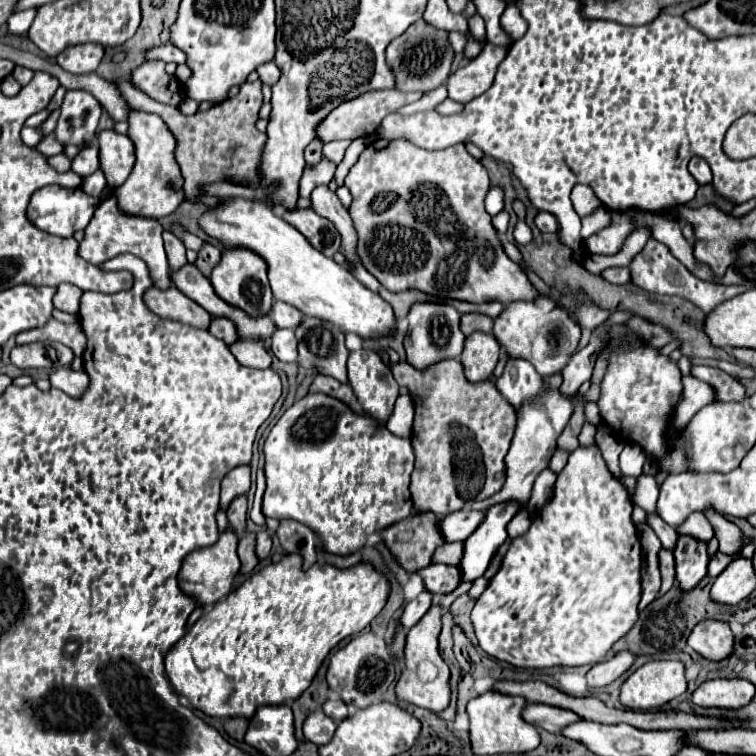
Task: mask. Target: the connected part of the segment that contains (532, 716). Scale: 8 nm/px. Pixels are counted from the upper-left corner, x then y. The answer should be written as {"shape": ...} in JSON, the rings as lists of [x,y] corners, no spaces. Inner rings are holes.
{"shape":[[[529,703],[523,707],[523,719],[535,727],[547,729],[551,733],[561,733],[563,727],[579,721],[579,715],[569,713],[565,709],[559,707],[549,707],[549,705],[541,705],[541,703]]]}

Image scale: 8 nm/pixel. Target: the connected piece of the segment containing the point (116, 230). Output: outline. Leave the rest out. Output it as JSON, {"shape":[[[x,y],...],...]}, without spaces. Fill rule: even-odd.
{"shape":[[[109,197],[107,201],[101,201],[99,207],[95,209],[93,219],[85,229],[85,237],[79,243],[79,255],[93,265],[101,265],[101,263],[117,257],[121,253],[137,255],[149,265],[149,271],[151,271],[151,277],[155,279],[155,285],[159,289],[167,289],[167,287],[171,287],[171,279],[169,279],[169,265],[167,265],[161,233],[163,233],[163,227],[159,225],[159,221],[147,219],[147,217],[123,215],[117,207],[117,199]]]}

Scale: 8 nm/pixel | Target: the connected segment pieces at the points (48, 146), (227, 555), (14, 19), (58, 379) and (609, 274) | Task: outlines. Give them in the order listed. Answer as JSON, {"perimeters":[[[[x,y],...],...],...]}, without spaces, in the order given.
{"perimeters":[[[[49,133],[39,145],[37,149],[45,155],[45,157],[51,157],[51,155],[57,155],[57,153],[63,153],[65,145],[61,145],[59,141],[55,141],[55,133]]],[[[227,529],[225,533],[221,533],[221,537],[215,545],[193,551],[191,555],[187,555],[183,559],[183,565],[181,565],[181,571],[179,571],[179,577],[181,577],[179,587],[183,589],[183,593],[195,597],[201,607],[215,605],[217,601],[221,601],[223,597],[227,597],[231,593],[231,585],[233,585],[237,571],[239,571],[237,537],[231,529]]],[[[35,9],[15,13],[15,15],[11,15],[9,21],[7,21],[7,29],[9,29],[13,35],[27,37],[29,27],[31,27],[31,23],[33,23],[33,17],[35,17]]],[[[57,369],[49,373],[49,383],[55,389],[65,391],[71,397],[79,397],[89,383],[89,377],[85,371],[73,371],[73,369]]],[[[613,267],[613,269],[605,269],[601,273],[601,277],[609,283],[615,283],[615,285],[625,285],[631,281],[629,277],[629,269],[627,267]]]]}

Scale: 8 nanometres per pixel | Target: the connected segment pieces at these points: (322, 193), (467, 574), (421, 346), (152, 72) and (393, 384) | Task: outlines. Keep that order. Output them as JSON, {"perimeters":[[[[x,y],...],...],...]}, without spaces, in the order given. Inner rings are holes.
{"perimeters":[[[[327,185],[317,187],[311,193],[311,201],[313,201],[315,213],[329,219],[335,225],[335,229],[339,231],[339,235],[341,235],[341,253],[345,255],[345,259],[351,263],[351,269],[353,269],[361,259],[359,259],[359,255],[355,251],[357,233],[355,233],[355,227],[351,223],[349,211],[341,205],[335,191],[329,191]]],[[[501,503],[485,513],[483,523],[465,541],[463,561],[459,563],[463,581],[475,581],[485,573],[489,559],[495,555],[499,545],[507,539],[507,523],[513,519],[517,511],[519,511],[517,505]]],[[[441,303],[413,305],[409,311],[409,317],[407,317],[409,331],[403,341],[407,361],[415,369],[427,369],[445,359],[459,359],[459,355],[463,351],[463,341],[465,341],[465,335],[459,329],[459,319],[461,319],[461,315],[451,305],[441,305]]],[[[145,61],[133,71],[131,81],[159,103],[179,107],[179,103],[185,99],[181,83],[173,75],[165,73],[165,63],[161,61]]],[[[371,349],[353,351],[347,367],[349,383],[359,403],[363,405],[365,413],[383,427],[393,413],[395,399],[399,397],[399,385],[389,367]]]]}

